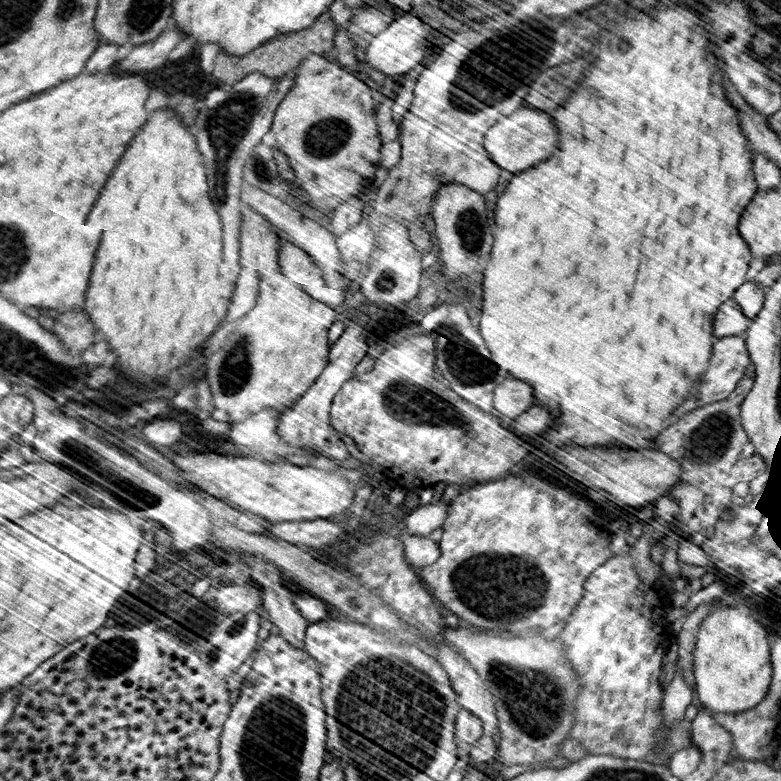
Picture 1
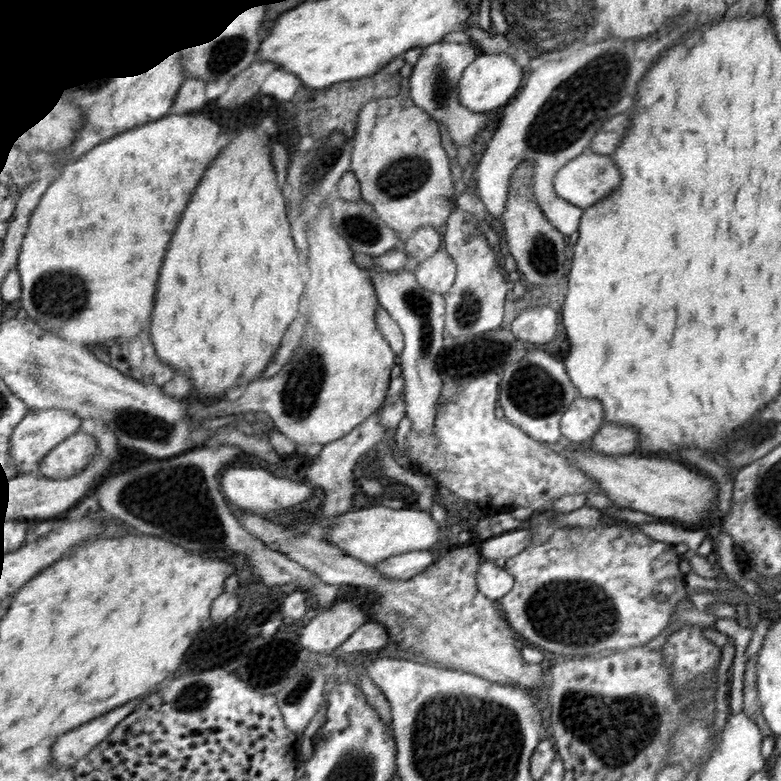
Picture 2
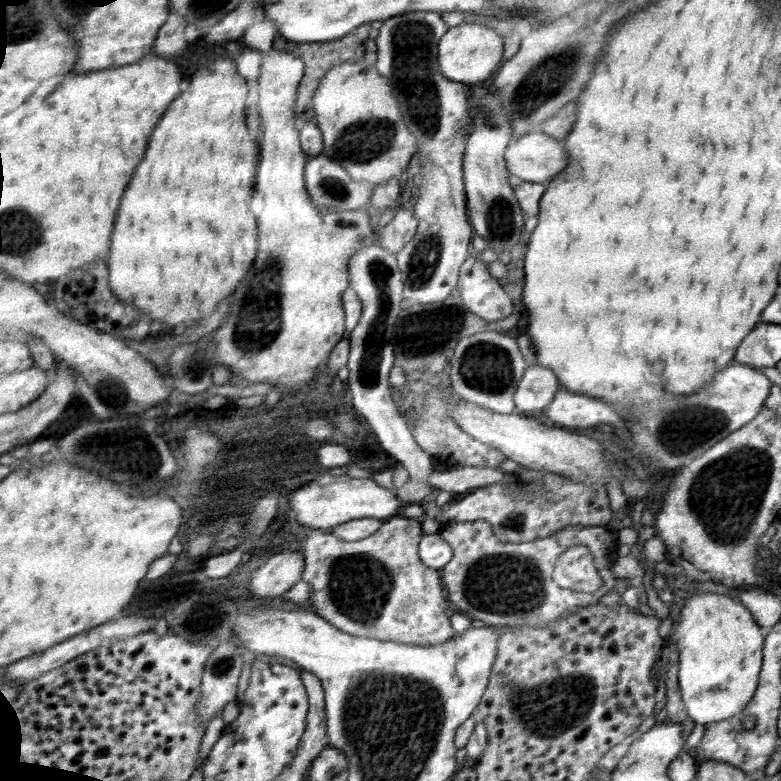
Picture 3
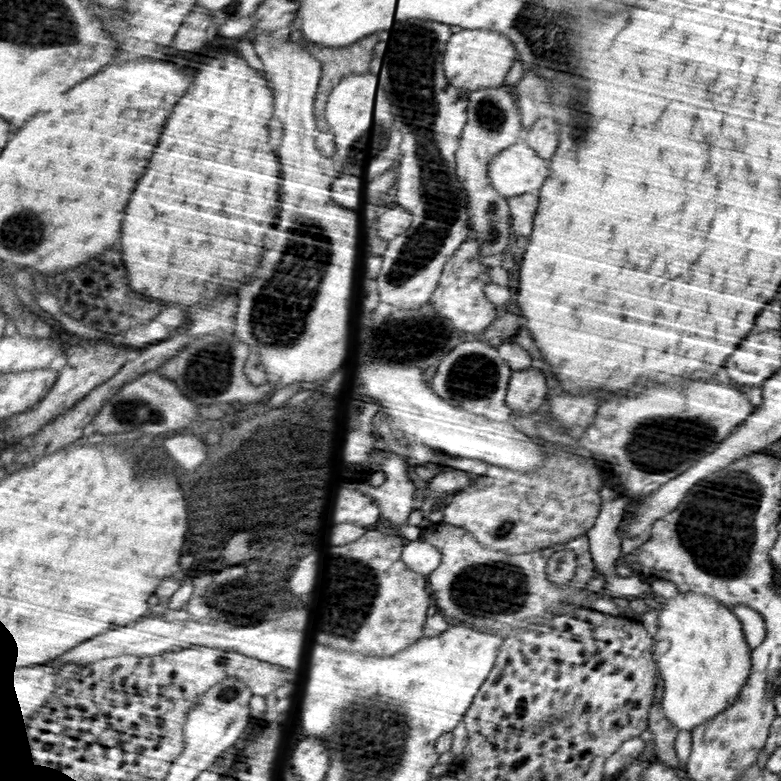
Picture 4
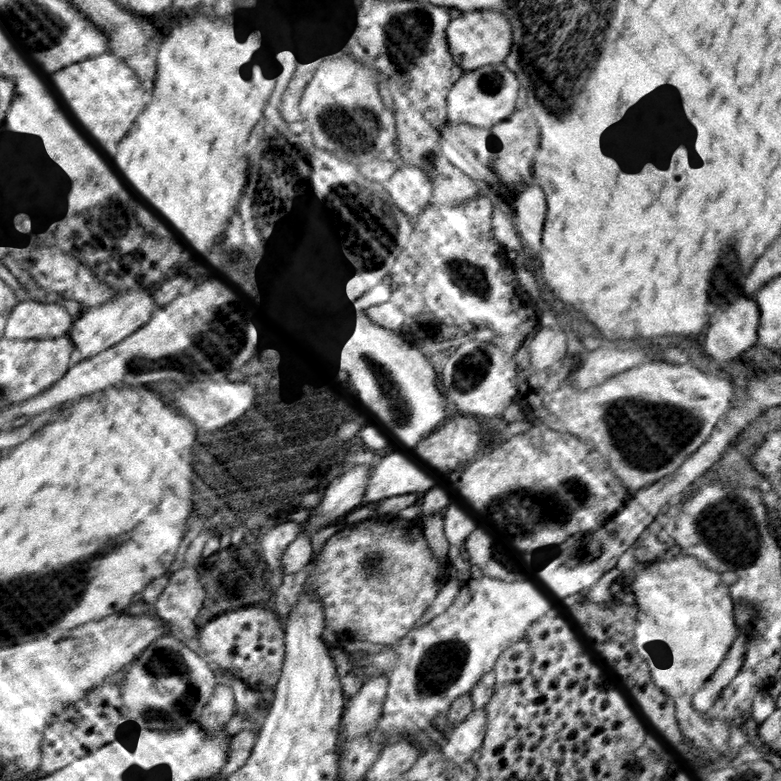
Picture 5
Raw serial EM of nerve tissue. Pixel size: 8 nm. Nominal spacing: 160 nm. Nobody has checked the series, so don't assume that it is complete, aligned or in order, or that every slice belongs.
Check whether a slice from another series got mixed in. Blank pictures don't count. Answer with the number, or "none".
none

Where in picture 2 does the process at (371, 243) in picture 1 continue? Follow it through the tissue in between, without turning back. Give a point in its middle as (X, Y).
(436, 274)

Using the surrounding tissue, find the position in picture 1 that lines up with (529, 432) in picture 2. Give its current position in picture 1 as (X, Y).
(462, 397)

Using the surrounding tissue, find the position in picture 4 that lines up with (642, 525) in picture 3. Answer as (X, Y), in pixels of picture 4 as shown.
(632, 540)

